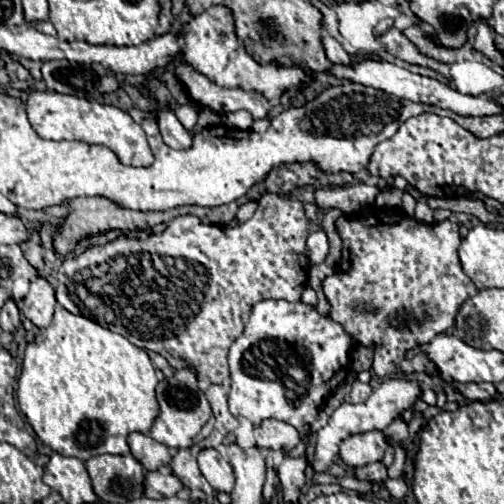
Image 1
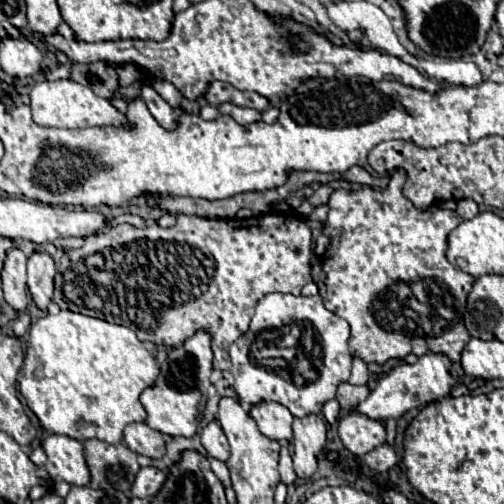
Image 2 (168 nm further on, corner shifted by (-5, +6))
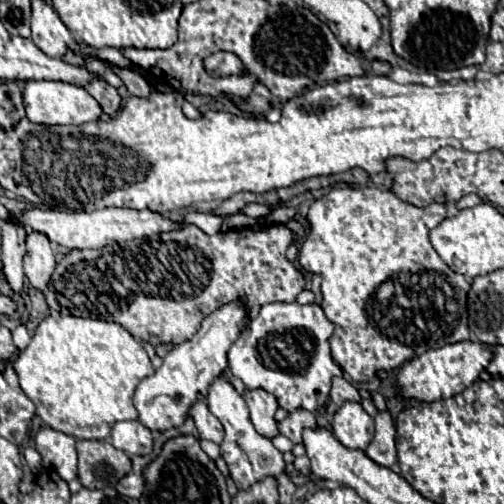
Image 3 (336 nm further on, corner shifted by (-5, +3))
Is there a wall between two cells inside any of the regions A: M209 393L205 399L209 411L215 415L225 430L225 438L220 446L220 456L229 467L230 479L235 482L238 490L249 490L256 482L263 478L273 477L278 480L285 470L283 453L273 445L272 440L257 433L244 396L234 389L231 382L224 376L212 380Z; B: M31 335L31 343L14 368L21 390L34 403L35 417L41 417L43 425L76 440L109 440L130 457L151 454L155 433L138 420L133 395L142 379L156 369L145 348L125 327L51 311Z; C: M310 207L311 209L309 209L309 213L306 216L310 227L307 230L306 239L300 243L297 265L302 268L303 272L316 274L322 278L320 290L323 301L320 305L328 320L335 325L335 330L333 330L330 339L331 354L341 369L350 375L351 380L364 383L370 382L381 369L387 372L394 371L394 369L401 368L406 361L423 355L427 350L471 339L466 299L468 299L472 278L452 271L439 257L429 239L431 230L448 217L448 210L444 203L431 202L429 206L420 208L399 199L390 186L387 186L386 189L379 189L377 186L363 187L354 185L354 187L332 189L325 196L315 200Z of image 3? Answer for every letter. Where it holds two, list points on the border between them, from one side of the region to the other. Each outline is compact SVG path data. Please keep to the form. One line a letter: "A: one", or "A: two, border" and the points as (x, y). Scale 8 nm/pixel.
A: one
B: two, border (137, 420), (119, 420), (110, 429), (109, 439)
C: one

